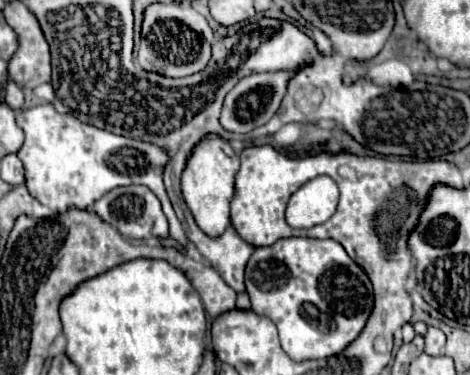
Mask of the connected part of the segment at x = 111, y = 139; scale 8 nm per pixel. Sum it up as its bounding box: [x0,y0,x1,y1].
[16,104,186,248]

